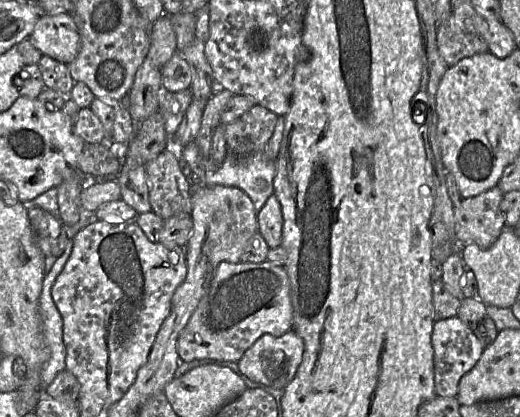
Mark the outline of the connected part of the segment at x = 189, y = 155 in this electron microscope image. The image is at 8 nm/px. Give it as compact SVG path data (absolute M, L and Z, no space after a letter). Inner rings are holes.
M195 142L178 150L179 155L189 164L195 176L202 179L202 185L222 185L241 189L253 202L257 214L263 208L267 199L274 193L273 180L277 171L277 161L269 158L264 151L258 152L249 158L237 158L235 155L228 152L224 161L220 165L214 166L211 165L211 163L208 163L208 160L203 158L201 151ZM257 179L265 181L266 186L264 189L257 188Z

